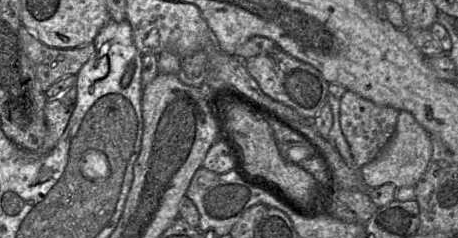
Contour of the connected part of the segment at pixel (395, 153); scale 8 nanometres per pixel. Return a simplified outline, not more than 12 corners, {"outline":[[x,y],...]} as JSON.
{"outline":[[408,111],[360,168],[368,189],[414,187],[433,152],[430,133]]}

